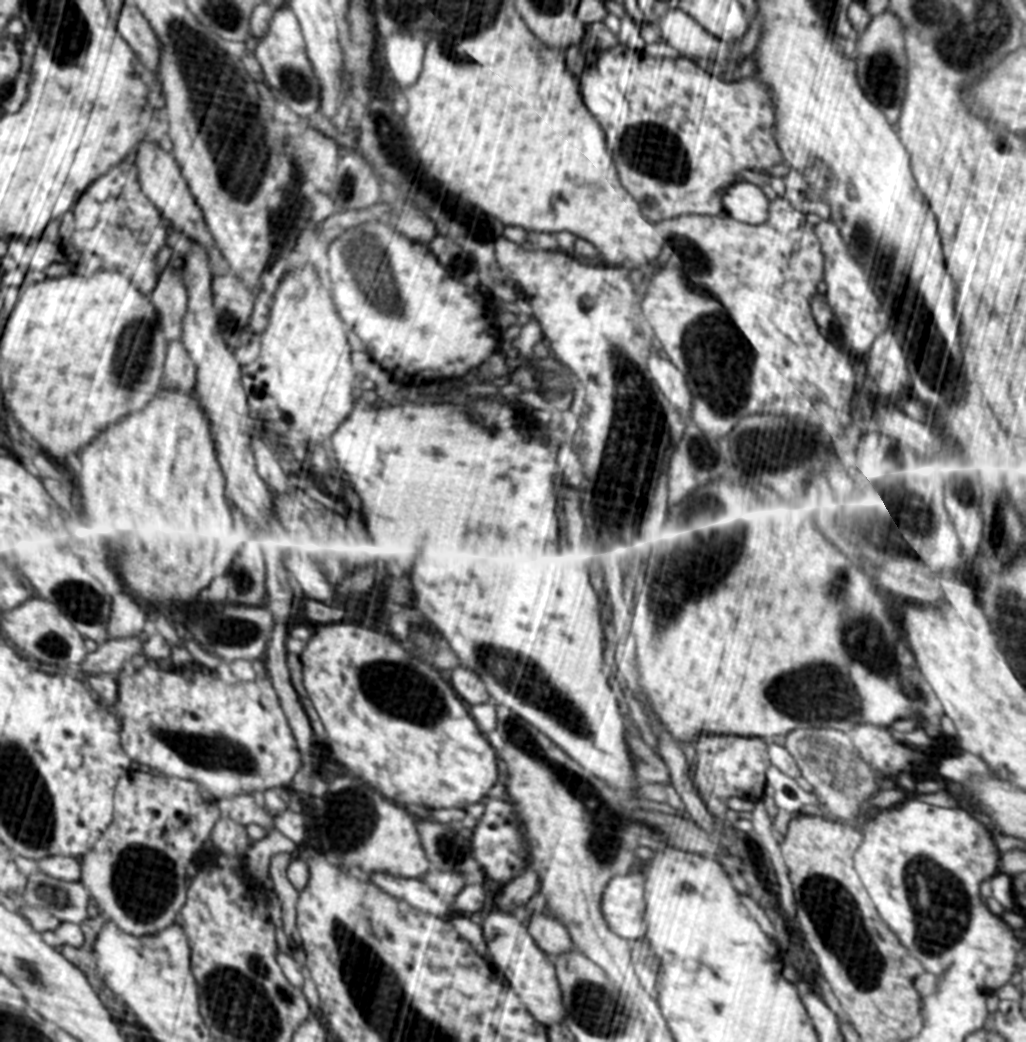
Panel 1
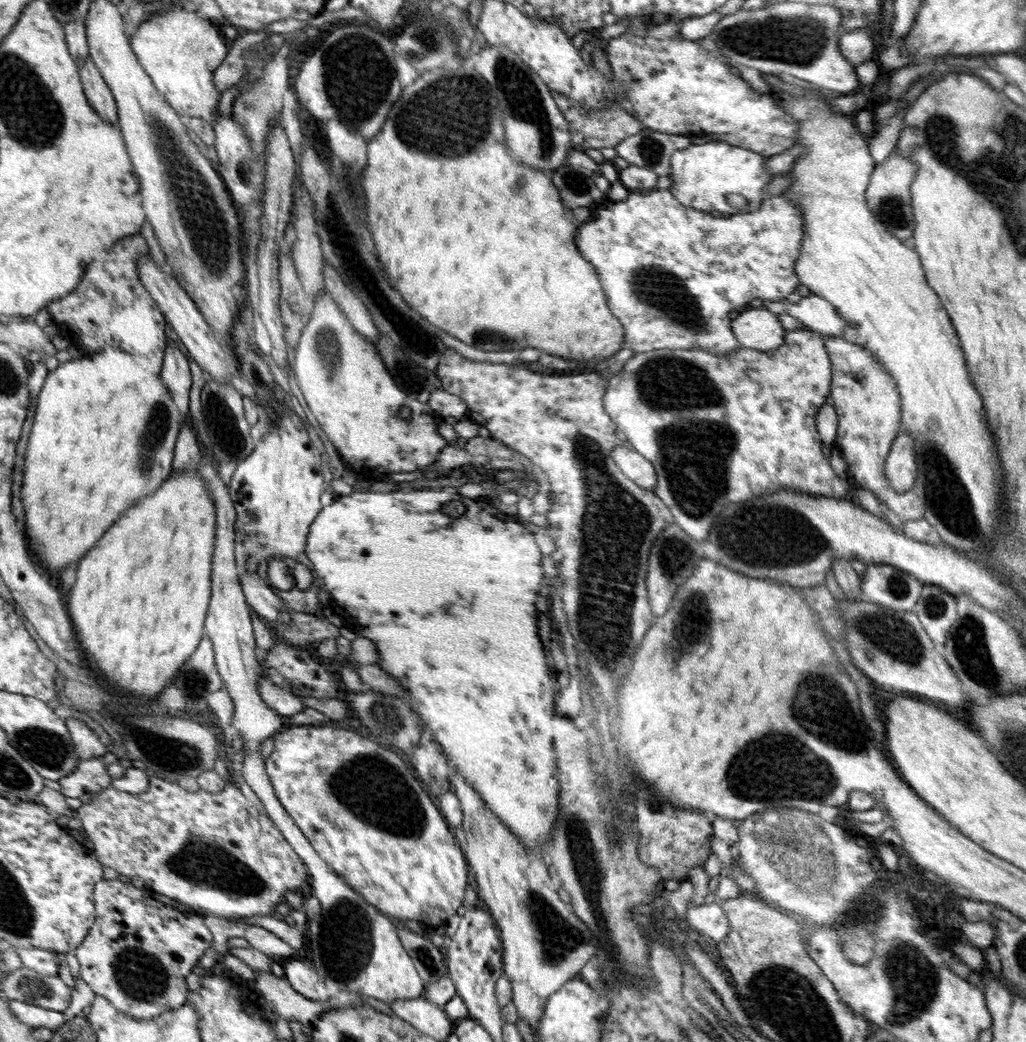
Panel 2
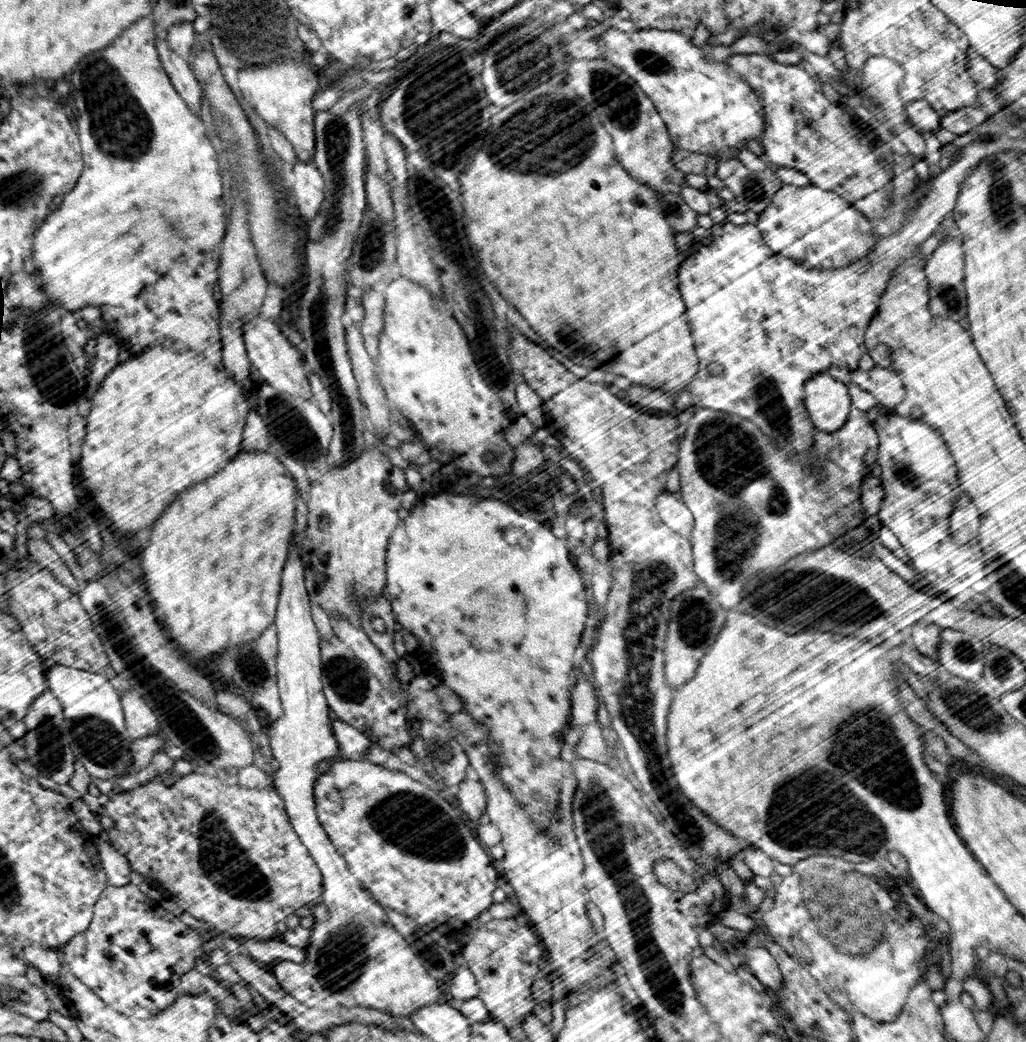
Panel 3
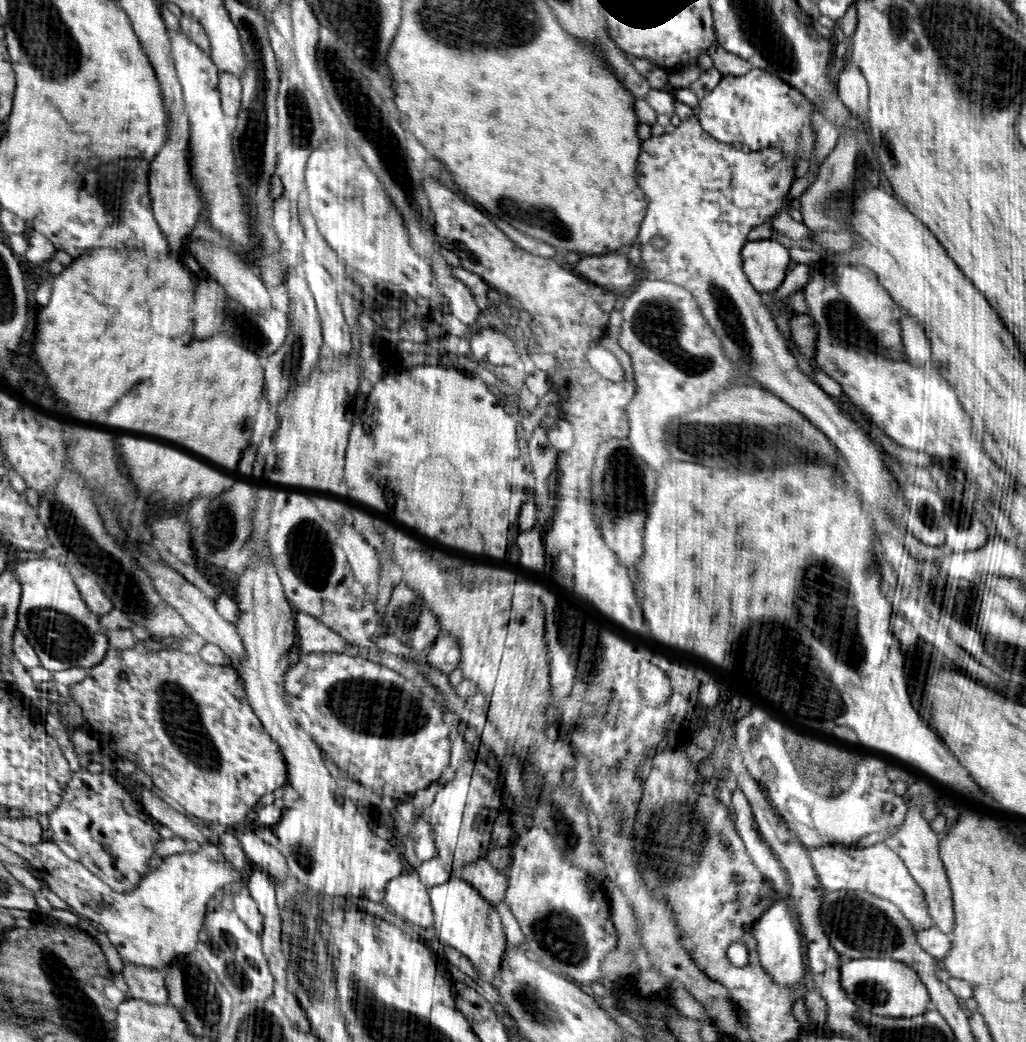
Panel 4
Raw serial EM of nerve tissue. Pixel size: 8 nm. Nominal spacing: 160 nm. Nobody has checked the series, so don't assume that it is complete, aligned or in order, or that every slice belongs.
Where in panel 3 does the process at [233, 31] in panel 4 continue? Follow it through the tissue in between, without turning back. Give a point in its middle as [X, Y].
[283, 94]

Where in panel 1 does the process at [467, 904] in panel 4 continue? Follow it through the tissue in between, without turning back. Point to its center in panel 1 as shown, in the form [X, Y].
[531, 971]

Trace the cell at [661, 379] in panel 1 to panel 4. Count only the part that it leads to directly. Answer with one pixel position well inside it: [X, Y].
[601, 359]

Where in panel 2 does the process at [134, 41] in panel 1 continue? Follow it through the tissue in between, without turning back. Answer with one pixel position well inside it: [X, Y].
[100, 96]

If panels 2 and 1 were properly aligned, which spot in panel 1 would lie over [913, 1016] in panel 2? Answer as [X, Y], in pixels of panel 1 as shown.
[941, 945]

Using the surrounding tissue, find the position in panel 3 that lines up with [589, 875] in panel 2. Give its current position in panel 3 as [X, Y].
[634, 905]

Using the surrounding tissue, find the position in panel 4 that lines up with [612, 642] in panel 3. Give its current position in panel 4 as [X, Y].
[559, 504]

